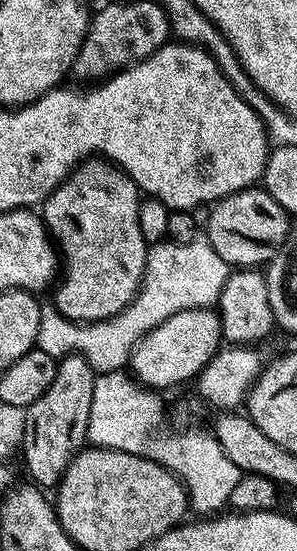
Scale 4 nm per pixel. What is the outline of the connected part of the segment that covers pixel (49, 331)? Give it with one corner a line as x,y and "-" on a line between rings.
195,237
188,243
173,241
155,243
146,253
146,268
142,274
142,285
138,289
138,295
120,313
95,323
77,323
66,319
54,306
43,306
40,313
40,329
36,333
37,350
48,353
56,361
66,355
83,355
90,368
99,375
123,370
129,364
130,356
134,353
134,344
143,335
147,335
153,327
160,325
168,317
172,317
172,313
180,313
181,310
193,307
209,308
211,305
217,304
231,270
230,264
224,261
224,257
220,257
220,253
216,253
216,249
212,249
212,245
206,242
205,238

